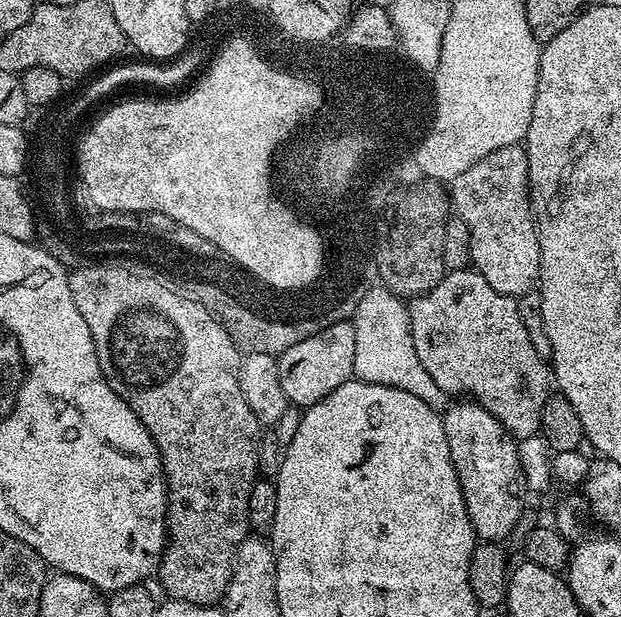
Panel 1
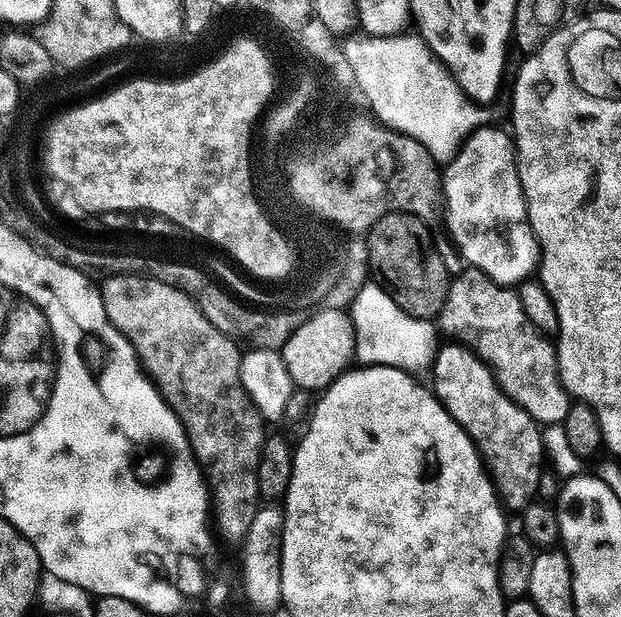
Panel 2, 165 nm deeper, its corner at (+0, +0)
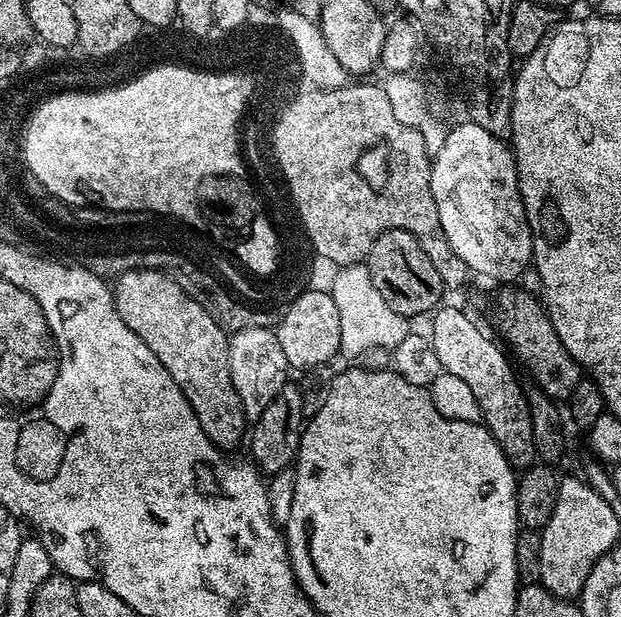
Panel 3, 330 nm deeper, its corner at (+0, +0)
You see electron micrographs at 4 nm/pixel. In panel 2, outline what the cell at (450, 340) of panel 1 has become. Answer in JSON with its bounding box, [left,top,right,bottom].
[438,266,570,426]

